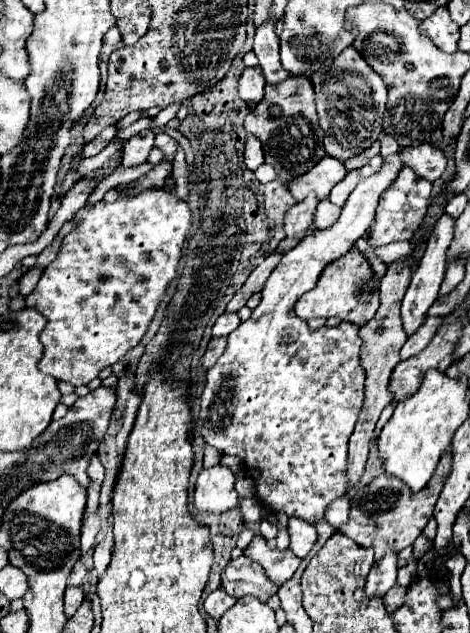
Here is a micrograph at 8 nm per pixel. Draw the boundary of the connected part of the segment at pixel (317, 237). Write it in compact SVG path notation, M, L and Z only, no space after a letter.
M393 154L393 156L385 158L385 162L387 162L387 166L383 166L383 170L379 170L379 174L373 174L373 176L369 176L369 178L365 178L363 182L357 184L357 188L355 188L355 190L351 192L351 196L347 198L347 202L345 202L345 206L343 206L343 212L341 212L339 220L335 222L335 226L325 228L325 230L315 230L313 234L305 236L293 250L289 250L289 252L283 254L281 262L275 266L275 270L271 272L271 276L267 278L267 282L265 282L265 286L263 286L263 290L261 290L263 298L261 298L259 306L253 310L253 314L251 314L249 320L241 322L241 324L229 334L225 352L223 352L221 358L215 362L215 366L207 370L207 382L205 382L205 390L203 390L203 394L201 394L201 410L199 410L201 416L199 416L199 418L205 418L205 422L203 422L203 426L201 426L201 434L203 434L205 444L213 446L219 454L231 454L231 456L235 456L235 458L241 460L243 468L249 470L249 474L251 474L251 478L253 478L253 482L255 482L255 496L257 496L257 500L261 502L263 508L267 508L267 510L273 512L273 514L287 514L289 518L301 518L303 522L313 524L313 526L315 526L319 520L325 520L325 510L327 510L327 506L329 506L335 498L343 496L345 490L347 490L347 484L345 484L347 442L349 442L349 436L353 434L357 416L359 416L359 412L361 412L361 408L363 408L363 400L365 400L365 394L363 394L365 372L363 372L363 368L359 366L361 342L359 342L359 334L357 334L359 328L357 328L355 324L341 322L341 324L335 326L335 328L323 326L323 328L311 330L311 328L307 326L307 322L301 320L301 318L293 312L293 306L295 306L295 300L299 300L299 296L303 296L307 290L311 290L311 288L317 284L317 280L319 280L319 276L321 276L321 272L323 272L323 268L325 268L327 264L331 264L333 260L341 258L343 254L347 254L347 252L351 250L351 246L353 246L353 244L369 230L369 226L373 224L375 206L377 206L377 202L379 202L379 196L383 194L383 190L395 180L395 176L399 174L399 170L403 168L403 162L399 162L399 154Z

